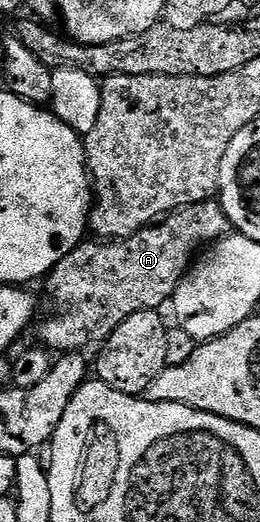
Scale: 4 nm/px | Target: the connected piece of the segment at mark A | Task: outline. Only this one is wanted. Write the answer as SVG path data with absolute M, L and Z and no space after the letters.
M209 200L174 210L153 222L147 230L140 230L129 238L81 242L47 275L48 294L56 311L40 327L35 327L40 337L37 338L39 345L53 352L84 352L95 342L96 345L104 343L116 331L118 324L130 320L134 312L159 311L160 306L167 307L173 301L180 282L192 270L197 255L229 234L230 223L226 212L219 201Z

